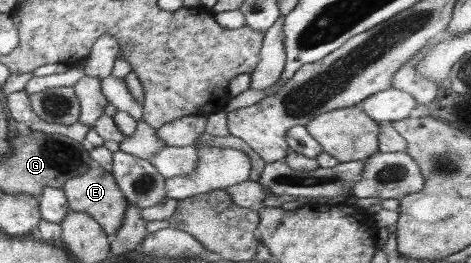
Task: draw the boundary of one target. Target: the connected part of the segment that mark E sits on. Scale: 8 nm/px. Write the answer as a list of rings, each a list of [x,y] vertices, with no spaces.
[[[101,166],[92,167],[83,172],[83,175],[77,175],[68,179],[62,187],[68,206],[72,211],[82,211],[88,213],[99,225],[103,231],[110,237],[121,227],[128,201],[123,192],[116,184],[111,171],[105,171]]]

